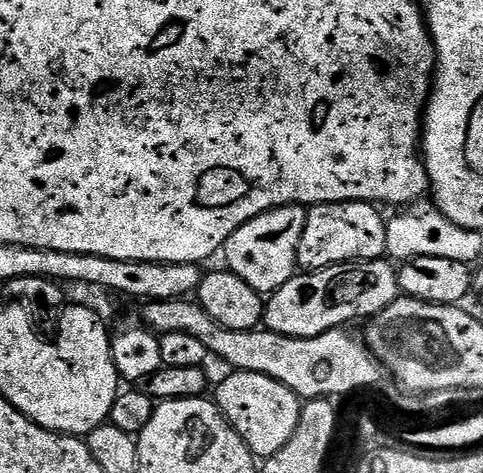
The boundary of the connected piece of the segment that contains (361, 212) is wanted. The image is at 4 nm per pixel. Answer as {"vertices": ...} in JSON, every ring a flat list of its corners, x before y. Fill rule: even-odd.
{"vertices":[[318,203,307,208,306,225,298,241,296,265,301,272,321,271,339,263,362,263,370,259,383,259,386,255,385,216,380,216,375,206,370,203]]}

